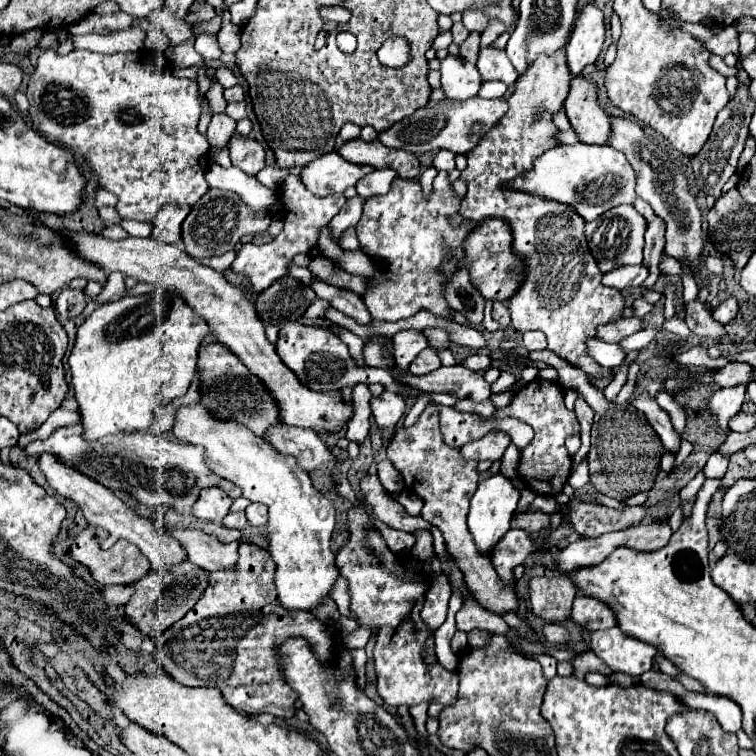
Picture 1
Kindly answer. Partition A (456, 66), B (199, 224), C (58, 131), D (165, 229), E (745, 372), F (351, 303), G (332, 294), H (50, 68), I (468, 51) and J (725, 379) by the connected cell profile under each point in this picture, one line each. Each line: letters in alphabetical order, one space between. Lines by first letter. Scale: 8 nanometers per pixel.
A
B
C H
D
E J
F G
I

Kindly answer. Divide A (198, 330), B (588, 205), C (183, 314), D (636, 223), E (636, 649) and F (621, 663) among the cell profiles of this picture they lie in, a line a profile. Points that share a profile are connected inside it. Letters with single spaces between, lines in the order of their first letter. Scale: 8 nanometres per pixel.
A C
B
D
E F

